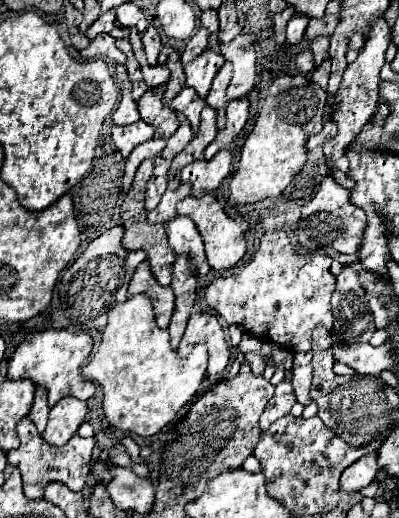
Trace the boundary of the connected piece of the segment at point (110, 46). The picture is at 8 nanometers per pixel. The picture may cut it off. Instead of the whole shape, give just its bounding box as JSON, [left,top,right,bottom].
[80,34,127,64]

